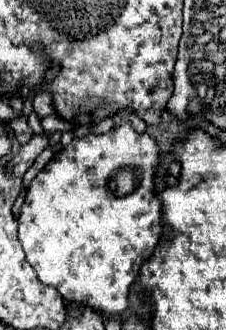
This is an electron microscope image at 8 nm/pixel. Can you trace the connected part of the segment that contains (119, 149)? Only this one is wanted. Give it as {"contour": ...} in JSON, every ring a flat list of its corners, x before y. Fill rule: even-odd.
{"contour":[[124,123,108,133,102,133,102,135,86,135,82,139,74,139,64,151,60,151,28,185,28,191,26,191,26,197,24,197,24,203,20,207,20,215,18,215,18,239,24,247,24,253,26,253,26,261,34,267,38,279,46,285,52,285,58,289,58,293,66,299,66,301,78,301,78,303,84,303,96,311,102,311,102,313,124,313,126,307,128,307,128,291,130,291,130,285,132,281,138,277,138,269,140,265,146,261,146,257,152,255,158,239,160,239,160,233,162,233,162,227,160,227,160,209,162,209,162,203,160,199,156,199,154,195,154,167,158,163,158,147,156,143,146,135,146,133,136,133,132,129,130,123],[88,167,94,167,94,173,90,175,86,169]]}

